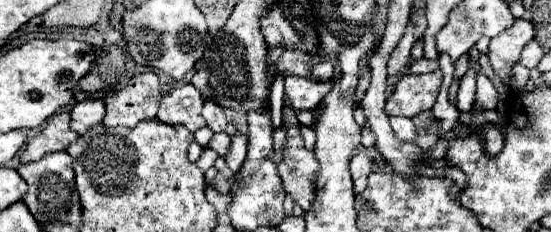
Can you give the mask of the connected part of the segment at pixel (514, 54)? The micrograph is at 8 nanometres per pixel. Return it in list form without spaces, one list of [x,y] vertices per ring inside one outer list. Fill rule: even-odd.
[[[515,19],[515,23],[507,29],[501,31],[495,39],[489,43],[489,61],[499,75],[499,79],[511,89],[513,81],[513,65],[519,61],[521,49],[535,37],[535,27],[527,19]]]

